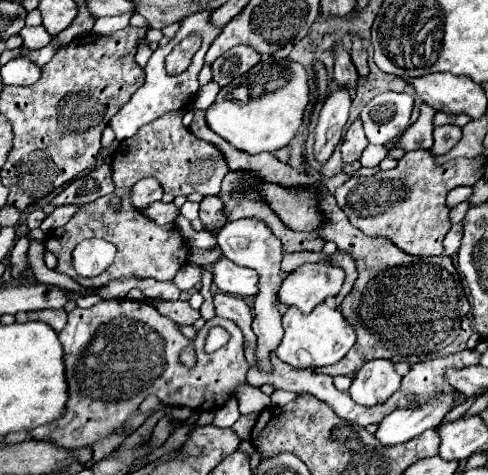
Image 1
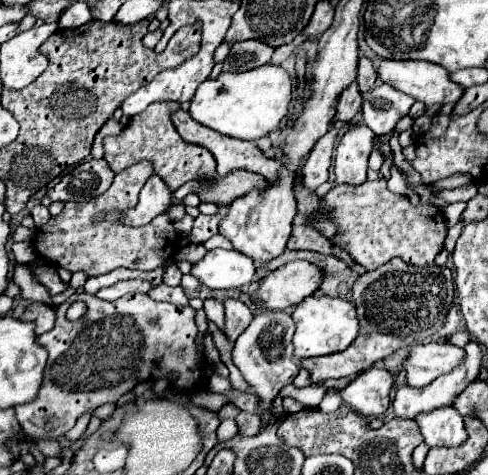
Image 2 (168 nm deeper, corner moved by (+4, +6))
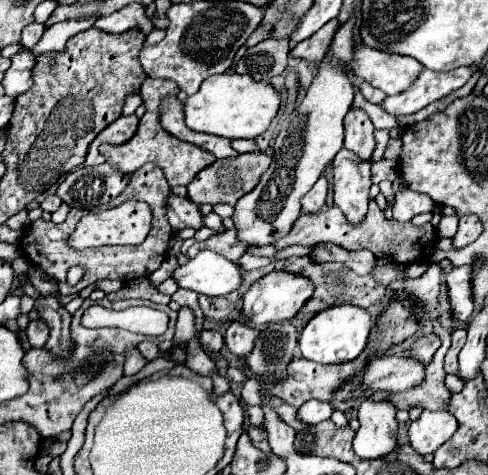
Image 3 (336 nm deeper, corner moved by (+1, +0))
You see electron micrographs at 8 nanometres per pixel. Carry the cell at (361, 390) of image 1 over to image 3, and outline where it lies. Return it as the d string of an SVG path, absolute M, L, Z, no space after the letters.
M362 400L358 408L360 428L354 438L354 452L360 458L386 456L396 448L396 408L388 400Z

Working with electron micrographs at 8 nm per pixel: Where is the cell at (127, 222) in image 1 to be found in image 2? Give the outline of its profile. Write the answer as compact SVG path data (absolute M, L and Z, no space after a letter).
M141 160L135 166L129 166L129 170L123 170L115 176L111 188L89 200L89 202L65 202L65 208L59 216L49 218L47 224L43 224L35 238L33 246L41 260L49 264L57 264L59 268L65 268L69 272L83 270L87 276L99 276L107 274L115 268L135 268L135 270L153 270L161 266L165 260L169 260L177 248L177 232L173 228L173 222L169 216L159 216L151 220L143 228L129 228L123 226L117 218L109 216L103 222L91 222L97 214L113 214L123 212L137 202L137 194L141 192L141 180L149 180L153 176L153 164L149 160Z

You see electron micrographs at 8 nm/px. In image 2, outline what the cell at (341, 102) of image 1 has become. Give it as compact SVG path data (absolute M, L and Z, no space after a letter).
M331 126L331 130L315 144L315 150L311 150L309 160L303 166L303 186L309 192L315 192L323 182L327 182L333 144L335 144L335 126Z

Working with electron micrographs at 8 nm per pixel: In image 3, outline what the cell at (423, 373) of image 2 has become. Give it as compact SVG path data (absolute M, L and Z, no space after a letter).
M410 354L382 356L364 368L362 390L406 392L426 378L426 366Z

